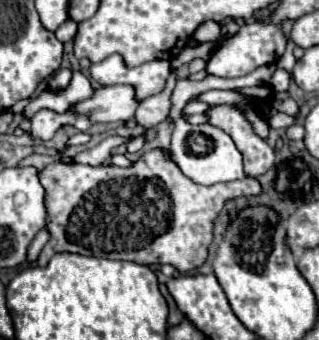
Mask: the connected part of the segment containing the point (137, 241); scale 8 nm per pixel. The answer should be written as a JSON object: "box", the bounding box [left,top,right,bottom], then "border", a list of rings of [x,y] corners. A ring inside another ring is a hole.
{"box":[37,150,261,272],"border":[[[151,150],[133,168],[119,168],[105,164],[99,168],[83,164],[63,164],[53,162],[39,170],[41,186],[45,188],[45,228],[49,232],[49,242],[43,246],[37,266],[47,266],[57,252],[75,252],[85,256],[99,256],[111,260],[131,260],[137,264],[171,264],[179,272],[193,272],[199,268],[211,244],[213,220],[221,212],[225,200],[237,196],[253,196],[261,192],[255,178],[241,178],[235,182],[225,182],[217,186],[199,186],[191,182],[169,158],[167,152]]]}

